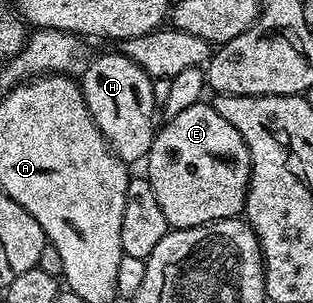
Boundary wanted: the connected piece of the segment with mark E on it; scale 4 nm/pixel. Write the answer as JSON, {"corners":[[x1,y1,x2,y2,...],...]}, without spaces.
{"corners":[[200,101,189,105,189,109,177,113,177,117,167,119,164,127,160,126,155,133,155,140,145,160,145,178,165,213,168,228,203,227,218,219,233,219,244,214,247,206,247,185,251,181,251,158,245,145,245,137,217,113,210,102]]}

